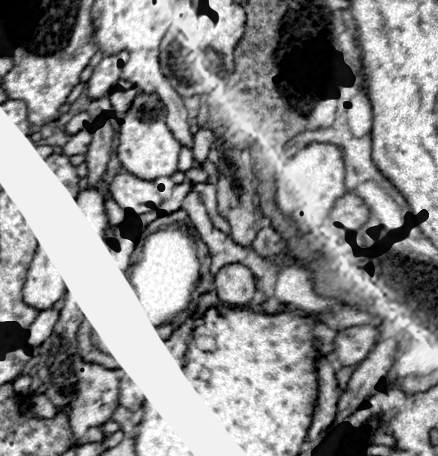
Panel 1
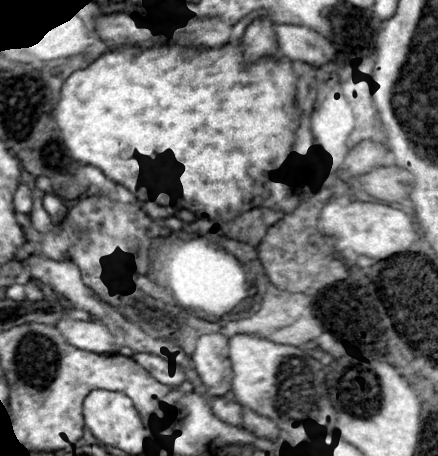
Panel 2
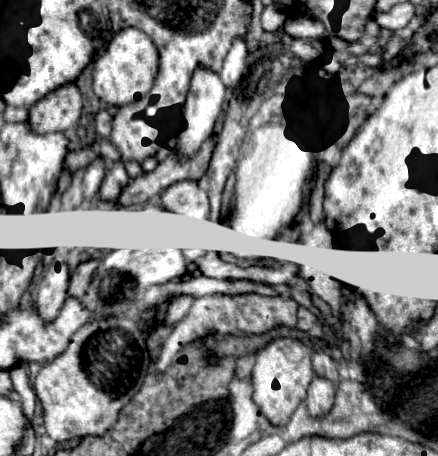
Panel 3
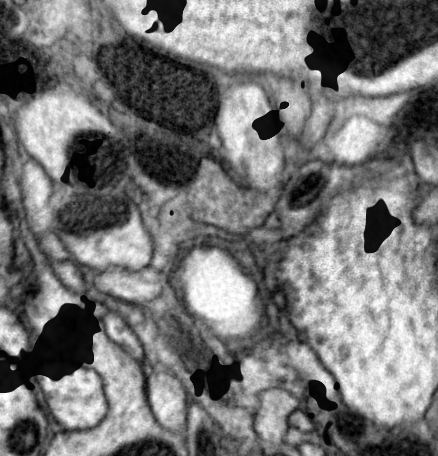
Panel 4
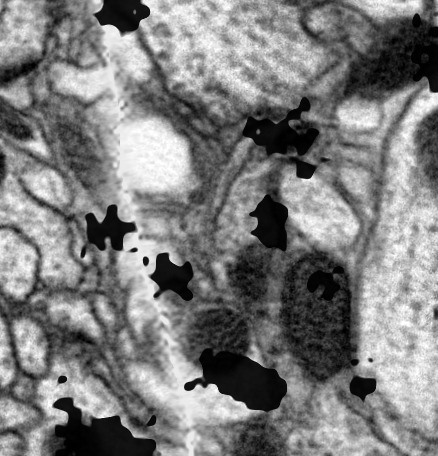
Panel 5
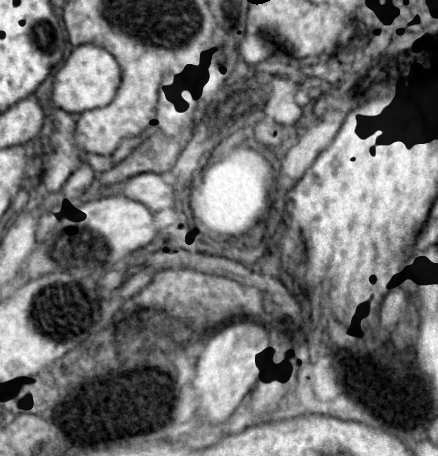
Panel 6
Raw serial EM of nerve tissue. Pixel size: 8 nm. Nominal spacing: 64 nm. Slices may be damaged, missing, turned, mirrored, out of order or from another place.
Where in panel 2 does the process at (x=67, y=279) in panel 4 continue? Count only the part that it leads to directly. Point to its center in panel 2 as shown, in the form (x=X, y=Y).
(x=226, y=406)

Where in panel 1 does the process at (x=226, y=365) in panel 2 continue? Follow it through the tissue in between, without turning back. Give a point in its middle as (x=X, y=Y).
(x=134, y=195)

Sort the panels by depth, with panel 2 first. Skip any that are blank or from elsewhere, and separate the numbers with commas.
2, 4, 5, 6, 3, 1

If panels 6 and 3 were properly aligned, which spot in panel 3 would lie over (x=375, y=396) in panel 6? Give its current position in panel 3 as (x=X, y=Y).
(x=412, y=412)

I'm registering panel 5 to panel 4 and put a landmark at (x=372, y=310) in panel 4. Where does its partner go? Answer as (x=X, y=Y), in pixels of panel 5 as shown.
(x=212, y=22)

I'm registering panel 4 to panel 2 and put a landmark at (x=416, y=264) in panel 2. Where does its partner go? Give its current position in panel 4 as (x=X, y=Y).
(x=203, y=88)

